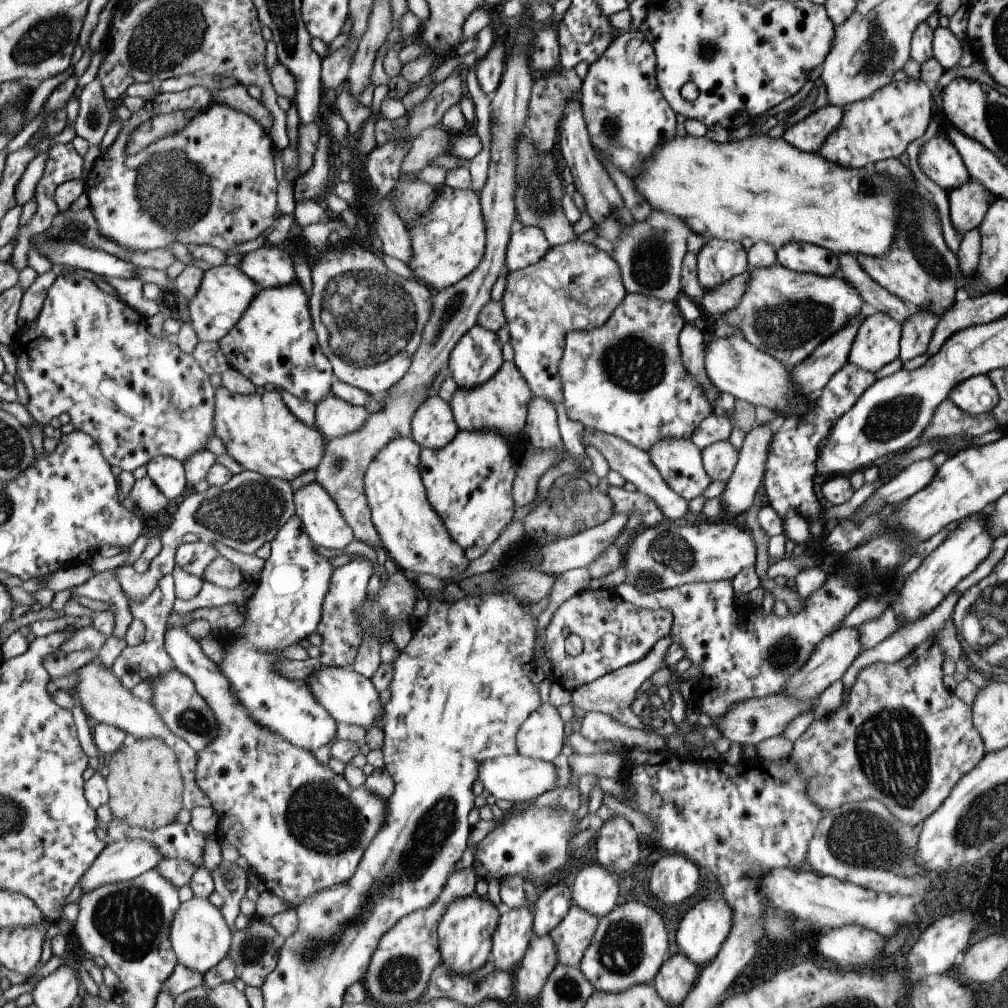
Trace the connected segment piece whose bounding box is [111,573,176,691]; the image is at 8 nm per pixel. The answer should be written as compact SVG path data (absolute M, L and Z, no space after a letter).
M172 573L167 574L158 582L152 594L144 602L129 602L131 613L134 617L142 620L146 626L146 638L138 646L127 646L122 650L120 656L112 664L112 672L118 678L120 684L129 691L139 682L148 682L154 678L160 678L162 674L174 670L175 666L165 649L165 629L168 617L173 612L172 605L176 600L174 595L174 578Z

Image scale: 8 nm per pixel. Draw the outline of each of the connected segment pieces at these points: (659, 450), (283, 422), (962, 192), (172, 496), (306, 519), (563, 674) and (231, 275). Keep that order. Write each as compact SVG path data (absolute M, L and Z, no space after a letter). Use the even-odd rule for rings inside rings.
M662 440L648 453L664 482L688 501L713 482L704 470L701 450L691 440Z
M223 385L216 388L214 432L222 440L226 454L246 471L286 482L317 469L324 456L326 438L323 434L316 427L300 422L286 406L282 393L270 388L263 394L232 394Z
M974 180L949 193L950 220L961 239L966 232L979 228L990 206L990 194L982 183Z
M156 457L145 465L149 477L160 492L173 504L177 503L189 490L189 485L181 462L170 457Z
M312 481L294 490L293 499L295 513L302 519L308 536L316 546L344 550L355 540L337 504L318 482Z
M605 587L582 590L562 603L546 628L544 646L552 663L552 681L573 692L601 676L638 662L650 652L658 640L670 634L672 625L672 610L636 608L615 590ZM564 630L582 639L582 652L577 656L568 655L564 651Z
M218 265L203 274L202 282L194 298L190 298L188 310L190 323L199 342L219 342L228 334L244 314L259 288L238 265Z

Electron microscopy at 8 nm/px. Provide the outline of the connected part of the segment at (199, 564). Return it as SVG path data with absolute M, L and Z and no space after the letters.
M200 538L196 542L182 543L179 546L175 552L175 563L184 572L195 574L202 579L208 564L220 557L220 553L211 541Z

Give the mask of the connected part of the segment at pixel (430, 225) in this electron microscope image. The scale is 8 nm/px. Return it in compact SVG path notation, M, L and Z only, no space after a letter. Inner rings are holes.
M448 184L436 187L438 194L428 215L425 213L414 226L406 227L412 242L412 260L406 264L416 280L421 280L430 290L442 290L466 278L482 262L486 246L486 225L482 216L479 193L475 190L450 188Z

